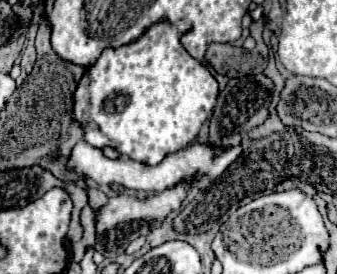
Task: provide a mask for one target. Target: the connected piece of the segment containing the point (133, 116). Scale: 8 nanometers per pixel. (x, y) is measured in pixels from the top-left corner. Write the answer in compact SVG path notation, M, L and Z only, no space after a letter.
M162 21L152 25L138 41L118 49L106 49L94 67L86 69L88 73L74 93L74 117L82 123L84 139L90 141L90 145L100 149L110 145L118 153L134 157L134 161L162 161L166 153L184 149L198 137L202 123L216 105L218 83L204 63L182 49L178 37L186 29L190 29L186 21Z

